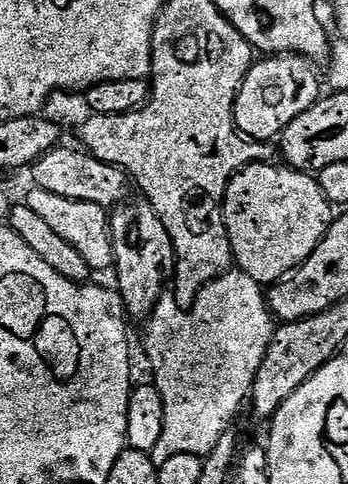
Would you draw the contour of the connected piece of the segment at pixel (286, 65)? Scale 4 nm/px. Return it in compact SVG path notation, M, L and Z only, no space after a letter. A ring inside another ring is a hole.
M270 55L253 62L246 73L232 110L232 119L241 135L253 141L275 140L302 113L321 98L320 83L312 72L313 64L302 55Z

